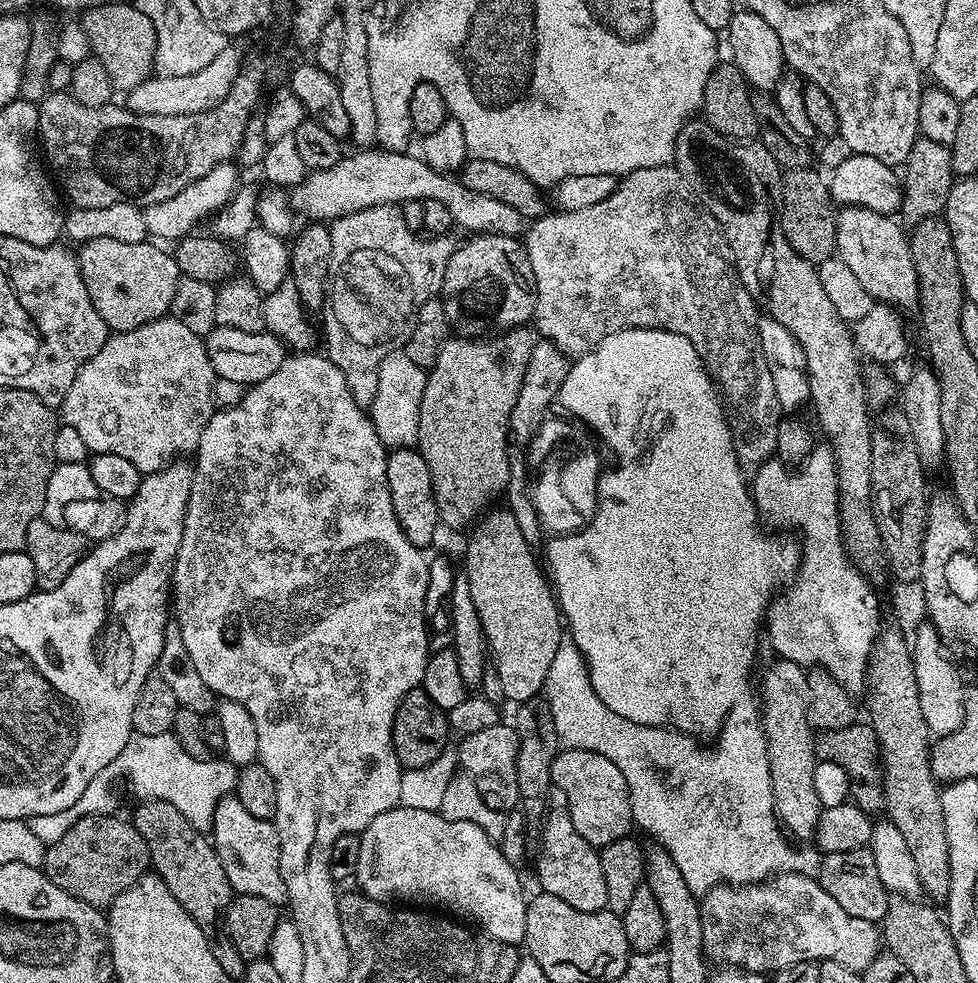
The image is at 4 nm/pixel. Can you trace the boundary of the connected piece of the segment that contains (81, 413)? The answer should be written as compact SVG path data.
M169 314L129 332L109 335L102 350L78 370L58 412L63 423L78 430L89 453L119 454L134 462L141 474L158 472L177 458L187 457L184 456L187 452L188 455L195 453L202 430L206 430L206 422L210 422L214 411L212 387L216 380L204 340Z

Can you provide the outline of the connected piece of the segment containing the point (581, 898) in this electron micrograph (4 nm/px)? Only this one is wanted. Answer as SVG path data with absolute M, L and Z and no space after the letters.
M552 787L548 795L548 814L544 817L544 827L538 837L540 843L540 857L536 860L536 876L540 879L540 888L549 892L554 898L562 898L566 906L574 906L574 910L586 910L587 912L602 912L607 909L606 881L602 878L602 866L600 865L600 853L574 830L574 822L570 822L570 810L566 802L566 794L557 787Z

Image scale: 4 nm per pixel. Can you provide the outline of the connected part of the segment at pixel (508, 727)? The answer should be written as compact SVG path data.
M501 722L494 726L486 726L486 730L478 730L478 734L463 737L460 744L460 764L477 787L478 794L485 800L486 806L496 811L509 813L520 803L518 794L518 742L520 736L511 723Z

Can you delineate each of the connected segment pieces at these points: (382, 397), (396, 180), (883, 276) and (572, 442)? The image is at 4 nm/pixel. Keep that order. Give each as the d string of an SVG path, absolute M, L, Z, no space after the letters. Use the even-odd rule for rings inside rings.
M392 350L378 366L378 392L370 409L372 425L384 447L416 448L418 445L418 414L422 406L422 390L426 390L428 373L422 366L410 362L403 351ZM396 351L396 352L392 352Z
M356 150L353 156L345 155L330 170L311 171L309 176L292 190L290 203L295 211L314 222L331 222L340 216L357 212L363 208L373 208L378 204L403 205L408 200L433 200L442 202L446 210L450 210L450 218L457 229L466 228L469 233L497 232L499 236L519 237L526 228L526 217L518 214L514 206L506 206L506 202L498 202L498 198L490 198L490 194L478 194L470 190L455 175L434 170L419 155L411 156L408 150Z
M841 207L836 213L835 255L850 270L854 270L858 282L872 295L873 301L893 309L917 307L920 299L918 278L914 270L914 258L910 254L910 242L905 229L895 224L892 216L883 216L865 208Z
M549 415L538 426L532 439L527 441L526 463L532 501L541 525L547 531L549 528L552 534L571 534L580 531L597 515L602 471L600 456L596 453L597 441L590 435L589 429L575 419L560 416Z

